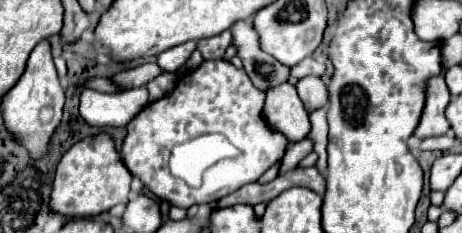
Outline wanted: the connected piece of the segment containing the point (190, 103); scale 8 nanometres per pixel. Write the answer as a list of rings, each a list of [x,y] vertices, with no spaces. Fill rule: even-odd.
[[[203,61],[201,67],[187,73],[171,95],[149,103],[135,119],[127,125],[127,137],[123,141],[123,161],[133,175],[139,175],[145,187],[151,189],[159,199],[167,199],[171,205],[191,207],[211,201],[237,191],[247,183],[255,183],[269,167],[279,163],[291,143],[287,137],[279,135],[273,127],[267,127],[263,119],[263,101],[265,93],[259,91],[243,69],[235,69],[229,61]],[[203,133],[221,133],[225,135],[241,153],[233,159],[223,159],[209,169],[201,187],[189,187],[183,179],[169,173],[171,149],[179,141],[195,139]]]

